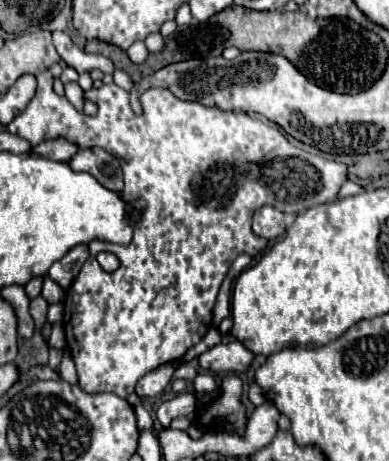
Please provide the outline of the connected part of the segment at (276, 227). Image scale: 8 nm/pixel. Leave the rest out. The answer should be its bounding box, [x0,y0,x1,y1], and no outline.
[252,206,284,240]

